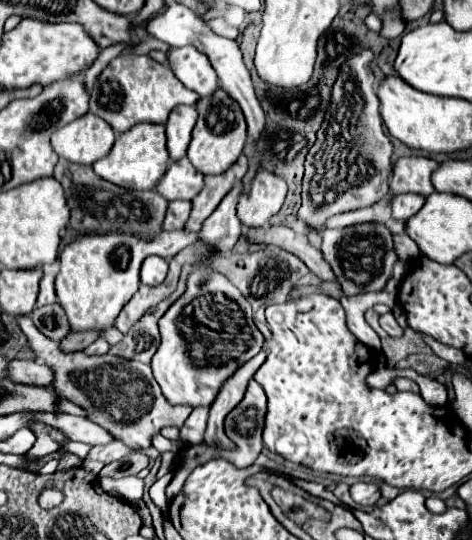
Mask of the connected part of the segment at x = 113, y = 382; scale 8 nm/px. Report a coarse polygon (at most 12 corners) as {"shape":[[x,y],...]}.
{"shape":[[17,321],[51,389],[129,449],[183,427],[149,365],[61,353]]}

